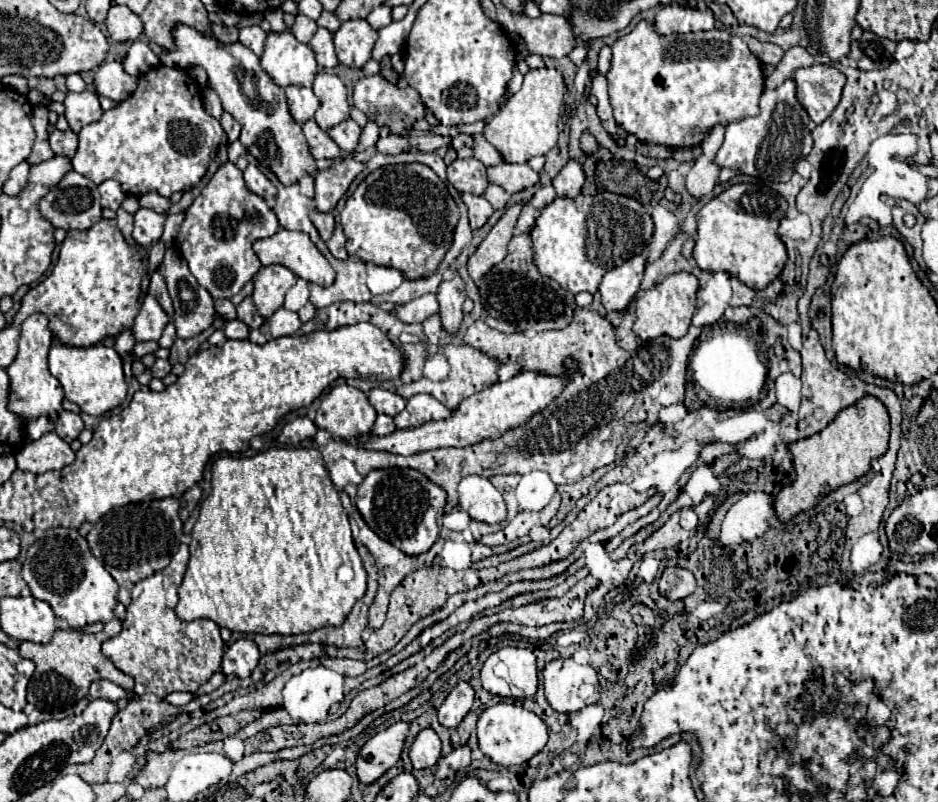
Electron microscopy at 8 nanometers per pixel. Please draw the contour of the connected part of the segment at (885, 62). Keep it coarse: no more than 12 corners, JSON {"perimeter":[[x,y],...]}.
{"perimeter":[[874,32],[852,42],[848,58],[860,70],[878,70],[894,60],[896,42]]}

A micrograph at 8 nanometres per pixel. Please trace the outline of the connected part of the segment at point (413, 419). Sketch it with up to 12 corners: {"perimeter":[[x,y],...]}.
{"perimeter":[[416,394],[394,418],[396,428],[442,420],[452,412],[430,394]]}

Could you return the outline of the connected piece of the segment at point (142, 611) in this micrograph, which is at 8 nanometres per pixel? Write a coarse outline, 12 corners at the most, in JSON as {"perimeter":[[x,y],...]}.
{"perimeter":[[188,546],[140,580],[104,656],[134,694],[194,692],[220,628],[174,614]]}

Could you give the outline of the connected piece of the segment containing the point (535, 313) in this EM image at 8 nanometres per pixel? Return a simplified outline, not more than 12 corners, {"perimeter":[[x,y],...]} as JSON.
{"perimeter":[[528,234],[478,282],[514,332],[566,328],[574,294],[534,266]]}

